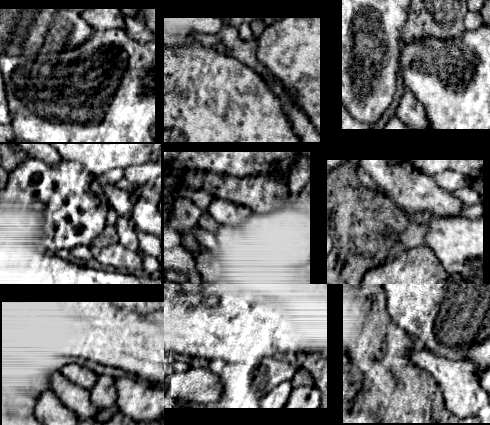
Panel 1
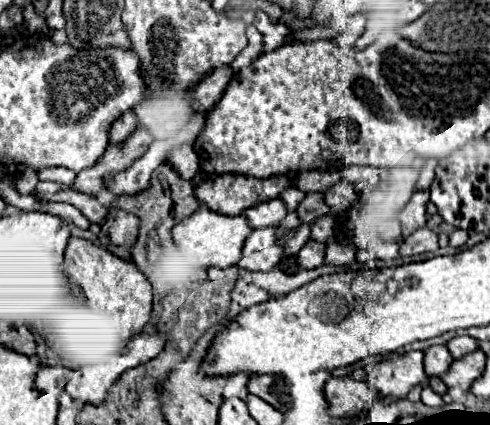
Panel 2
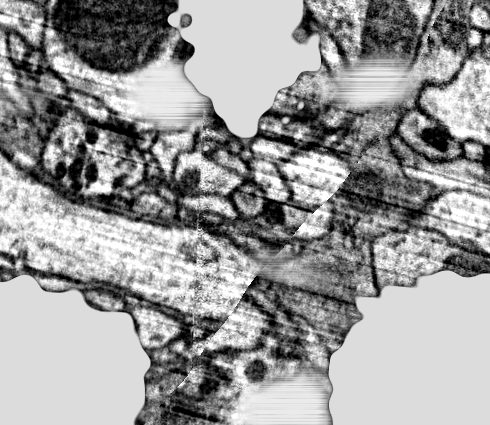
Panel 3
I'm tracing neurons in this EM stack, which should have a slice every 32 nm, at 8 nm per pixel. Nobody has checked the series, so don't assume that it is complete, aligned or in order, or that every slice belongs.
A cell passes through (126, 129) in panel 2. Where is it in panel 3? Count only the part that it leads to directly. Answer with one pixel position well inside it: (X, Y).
(423, 135)

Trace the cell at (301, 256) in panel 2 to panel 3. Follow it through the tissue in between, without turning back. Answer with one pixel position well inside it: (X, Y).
(247, 200)

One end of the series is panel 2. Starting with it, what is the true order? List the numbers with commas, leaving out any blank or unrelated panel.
2, 1, 3

